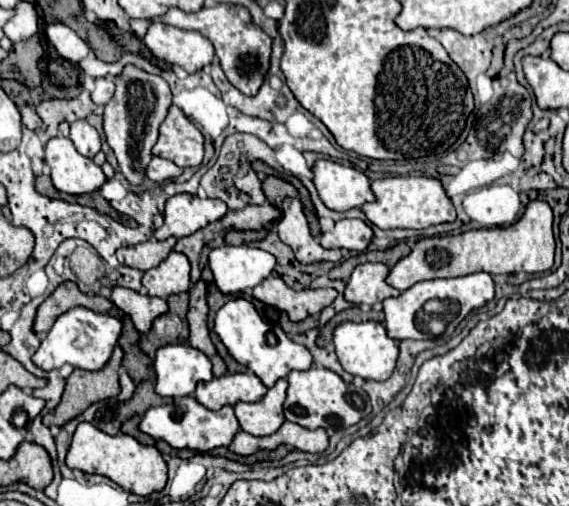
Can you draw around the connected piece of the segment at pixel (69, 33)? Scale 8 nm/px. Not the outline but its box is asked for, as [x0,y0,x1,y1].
[46,22,90,64]

